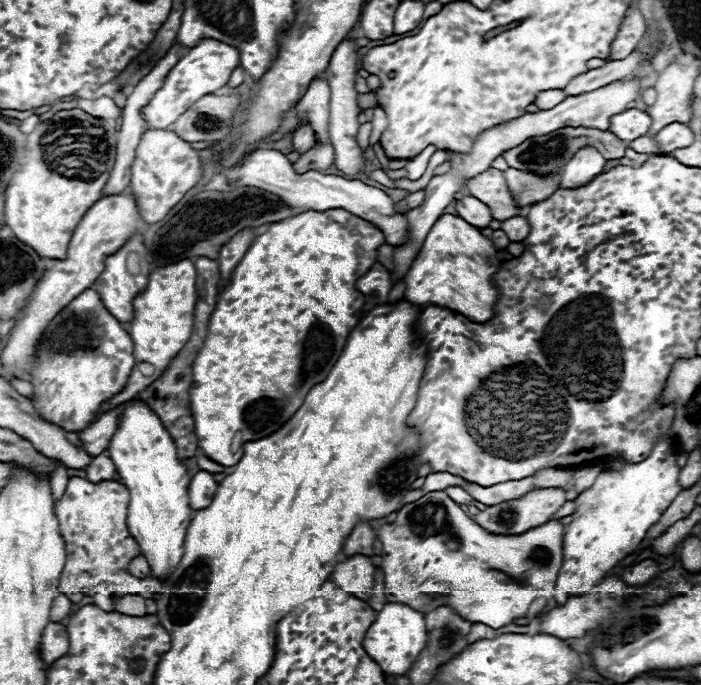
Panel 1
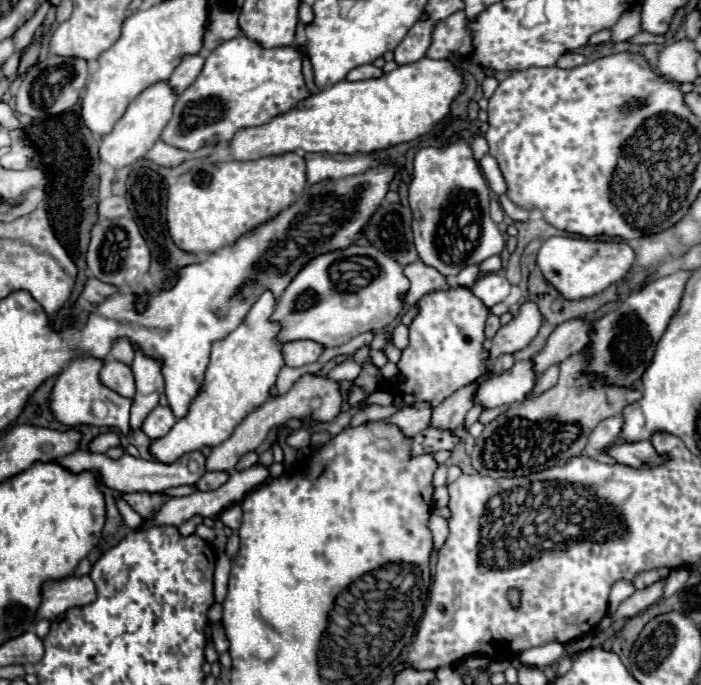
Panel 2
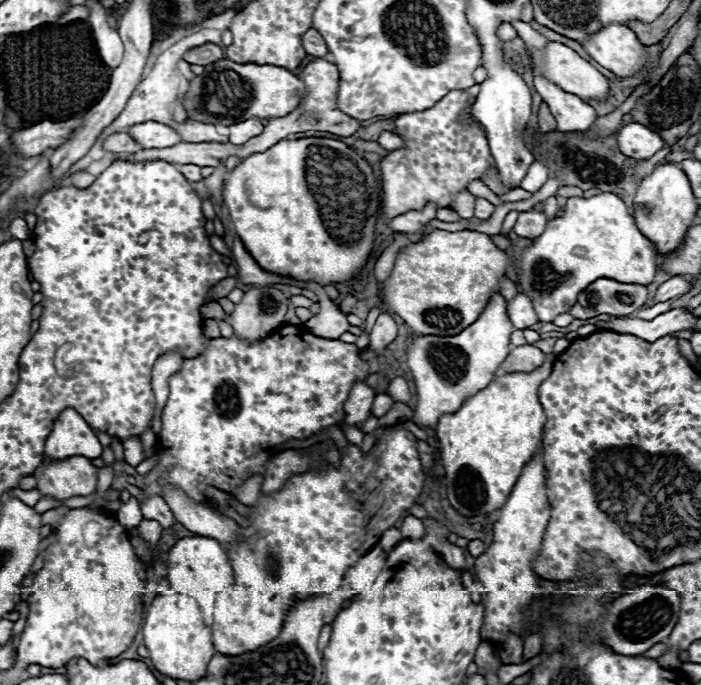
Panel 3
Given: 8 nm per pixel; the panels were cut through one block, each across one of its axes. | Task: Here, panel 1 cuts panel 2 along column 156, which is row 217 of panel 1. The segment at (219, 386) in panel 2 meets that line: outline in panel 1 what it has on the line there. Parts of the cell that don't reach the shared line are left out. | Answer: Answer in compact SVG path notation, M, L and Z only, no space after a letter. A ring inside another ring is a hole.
M442 214L436 224L432 226L432 230L428 232L416 260L412 262L412 268L408 270L406 276L406 300L418 306L448 306L450 310L456 310L464 316L468 316L474 322L484 322L490 320L494 316L494 302L498 298L498 290L492 286L492 274L496 274L496 270L500 268L500 262L496 258L496 248L492 246L490 238L482 236L478 228L474 228L472 224L468 224L466 220L462 220L460 216L454 214ZM418 270L430 270L422 282L418 282Z

